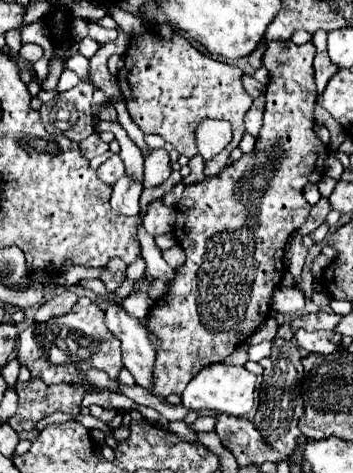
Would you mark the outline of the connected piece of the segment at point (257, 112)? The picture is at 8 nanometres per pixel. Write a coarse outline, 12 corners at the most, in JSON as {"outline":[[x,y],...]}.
{"outline":[[265,97],[253,99],[245,115],[245,127],[253,137],[259,135]]}

